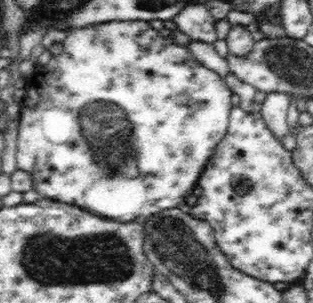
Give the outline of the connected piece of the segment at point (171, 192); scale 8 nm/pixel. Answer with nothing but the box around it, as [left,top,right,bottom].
[16,20,231,222]

